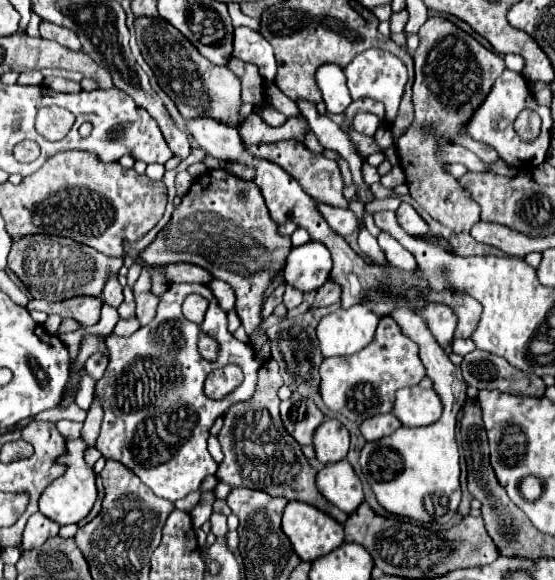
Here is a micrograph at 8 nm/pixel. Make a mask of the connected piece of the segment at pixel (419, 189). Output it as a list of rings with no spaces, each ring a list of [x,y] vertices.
[[[429,18],[419,30],[419,48],[415,58],[415,84],[413,106],[415,118],[411,128],[395,142],[399,166],[405,172],[411,198],[437,222],[453,232],[469,232],[479,222],[481,208],[471,194],[443,170],[443,162],[435,158],[439,148],[439,134],[445,142],[453,142],[455,136],[463,136],[473,112],[483,104],[487,92],[505,70],[505,62],[495,52],[483,48],[473,36],[459,30],[447,18]]]

